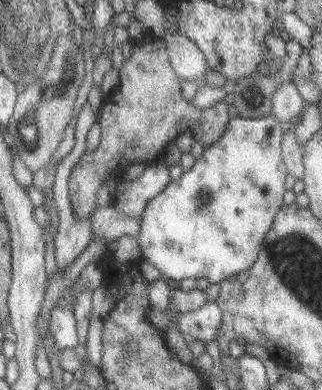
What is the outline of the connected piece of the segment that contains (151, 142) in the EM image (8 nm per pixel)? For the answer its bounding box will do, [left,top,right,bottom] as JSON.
[68,30,229,218]

